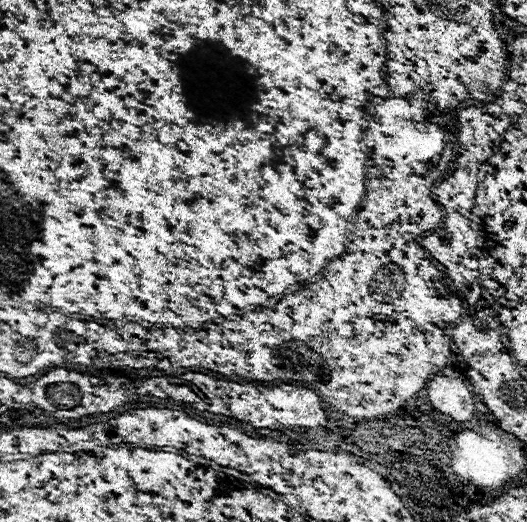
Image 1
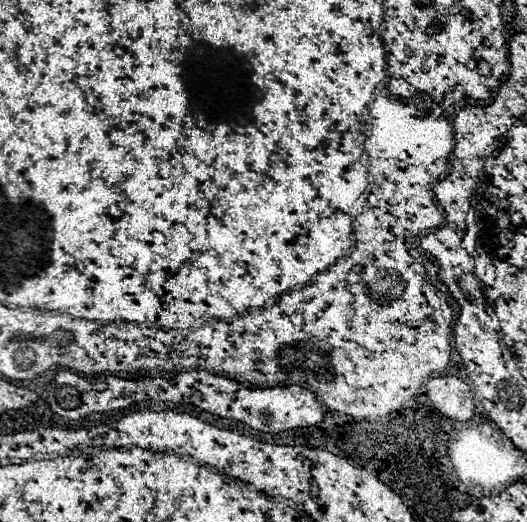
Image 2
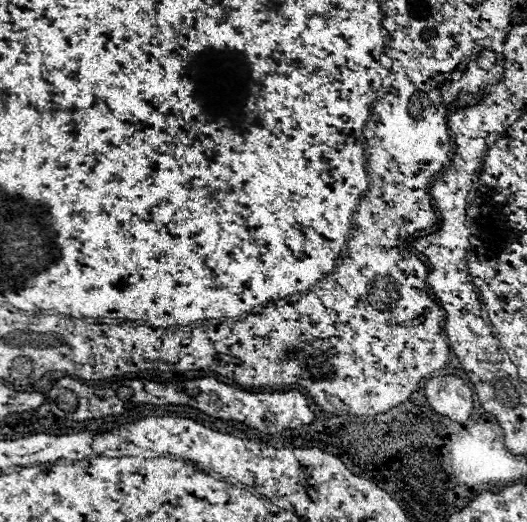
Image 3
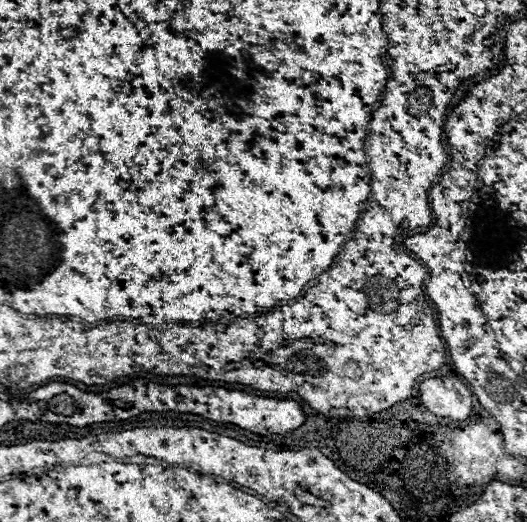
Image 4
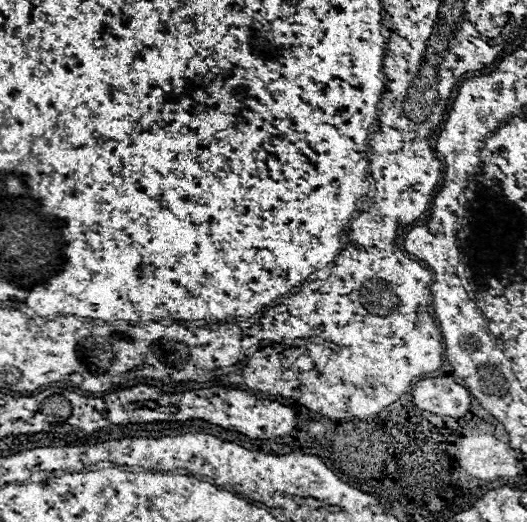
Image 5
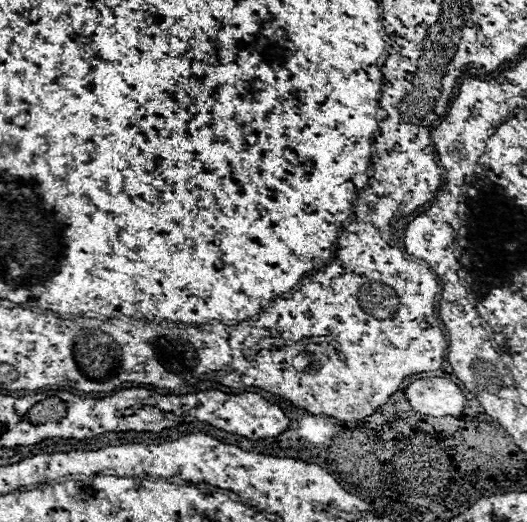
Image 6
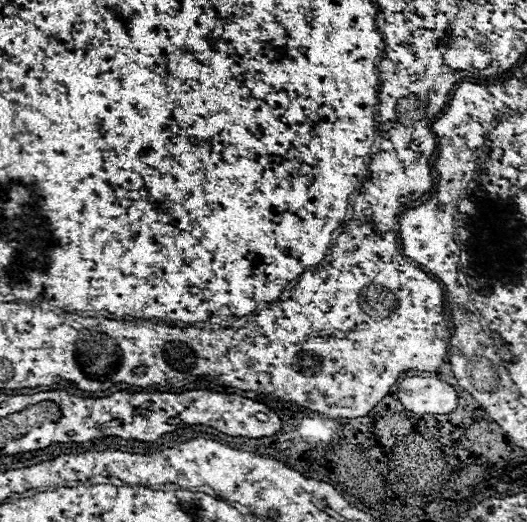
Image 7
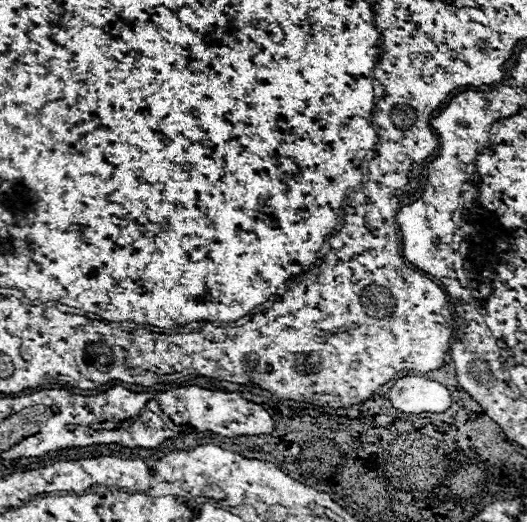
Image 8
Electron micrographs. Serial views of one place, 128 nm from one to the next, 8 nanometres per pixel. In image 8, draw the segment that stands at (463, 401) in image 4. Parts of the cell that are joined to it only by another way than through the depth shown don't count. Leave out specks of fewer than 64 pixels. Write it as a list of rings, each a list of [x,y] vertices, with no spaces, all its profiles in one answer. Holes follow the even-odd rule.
[[[404,376],[390,388],[390,402],[402,412],[444,412],[450,408],[446,386],[420,376]]]

